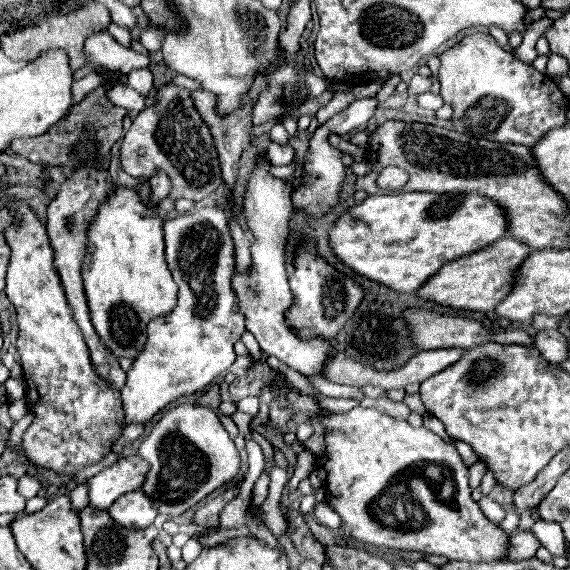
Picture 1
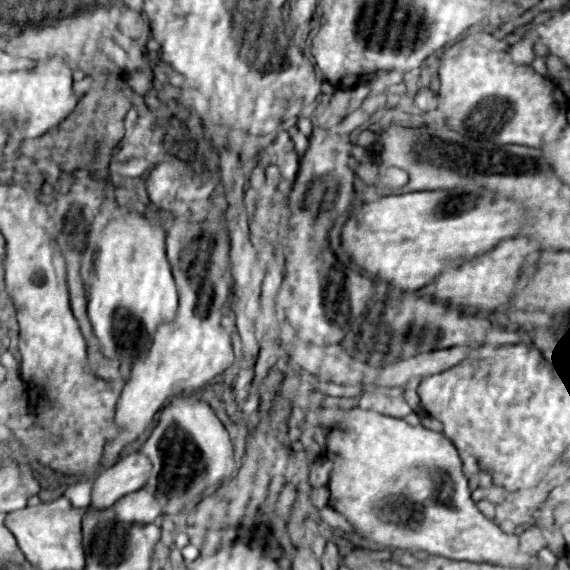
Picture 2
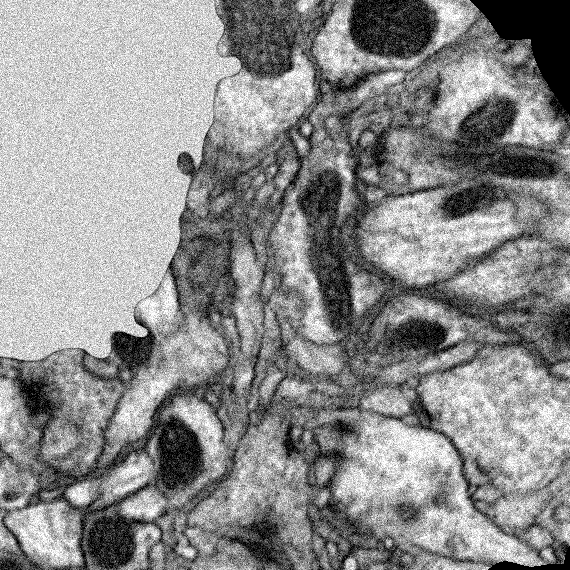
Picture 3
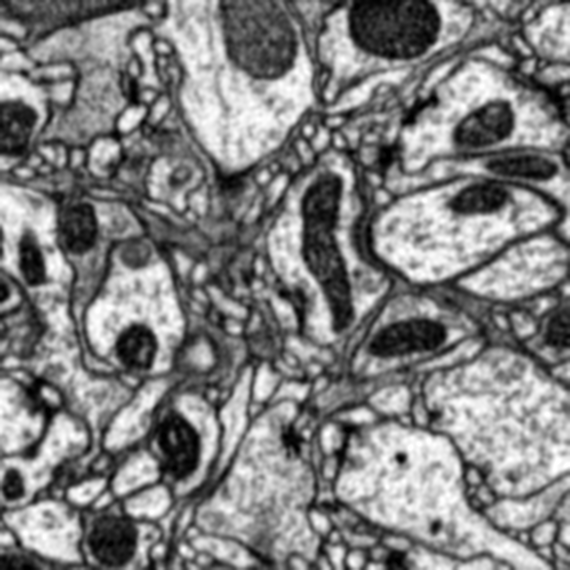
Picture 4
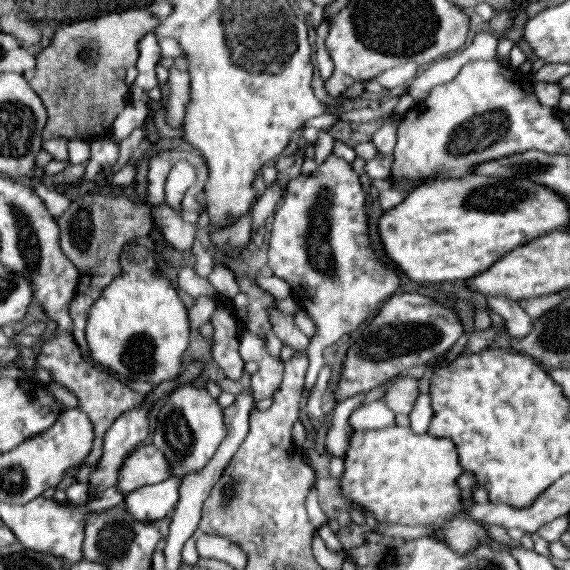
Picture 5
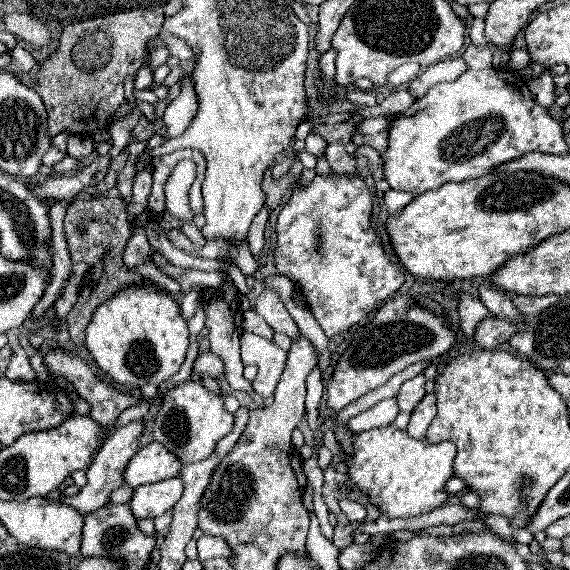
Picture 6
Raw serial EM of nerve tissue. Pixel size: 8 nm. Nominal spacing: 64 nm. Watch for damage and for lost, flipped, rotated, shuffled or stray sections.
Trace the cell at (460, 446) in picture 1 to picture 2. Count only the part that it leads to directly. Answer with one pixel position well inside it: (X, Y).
(470, 465)

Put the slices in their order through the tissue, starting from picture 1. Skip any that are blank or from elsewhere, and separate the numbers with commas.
1, 2, 3, 4, 5, 6

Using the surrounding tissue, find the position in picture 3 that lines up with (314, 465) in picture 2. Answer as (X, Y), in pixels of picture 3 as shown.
(314, 465)

